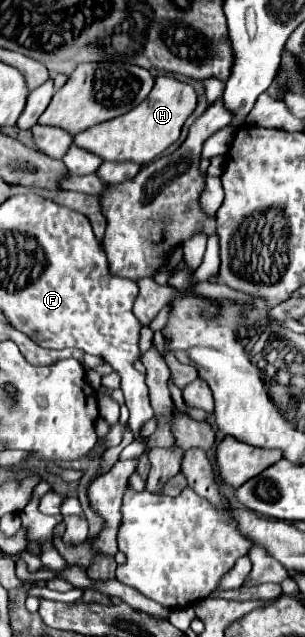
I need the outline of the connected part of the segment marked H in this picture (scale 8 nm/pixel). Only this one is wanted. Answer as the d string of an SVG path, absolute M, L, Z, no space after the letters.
M171 75L155 77L155 87L149 97L133 107L129 113L105 121L97 127L85 129L73 137L73 143L85 151L93 151L93 155L103 161L133 161L139 165L147 165L157 155L161 155L171 143L179 139L181 127L187 117L195 111L197 95L191 85L177 81Z

